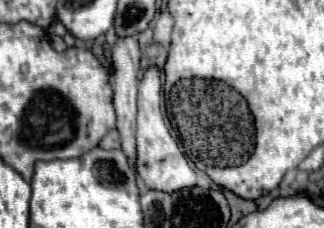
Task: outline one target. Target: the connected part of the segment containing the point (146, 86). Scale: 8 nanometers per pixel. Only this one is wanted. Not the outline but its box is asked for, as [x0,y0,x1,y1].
[137,65,195,191]

